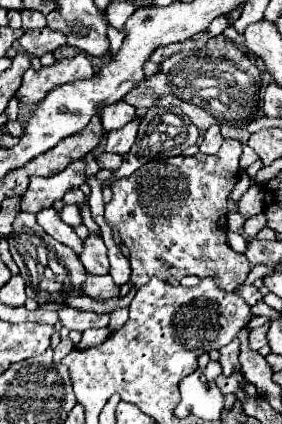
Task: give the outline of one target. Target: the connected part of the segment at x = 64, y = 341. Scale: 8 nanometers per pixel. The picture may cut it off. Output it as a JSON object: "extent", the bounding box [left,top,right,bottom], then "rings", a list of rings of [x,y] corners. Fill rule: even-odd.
{"extent":[53,329,73,363],"rings":[[[61,329],[61,343],[53,349],[53,361],[55,363],[61,363],[61,359],[67,355],[67,353],[71,353],[73,351],[73,343],[69,341],[69,329]]]}

